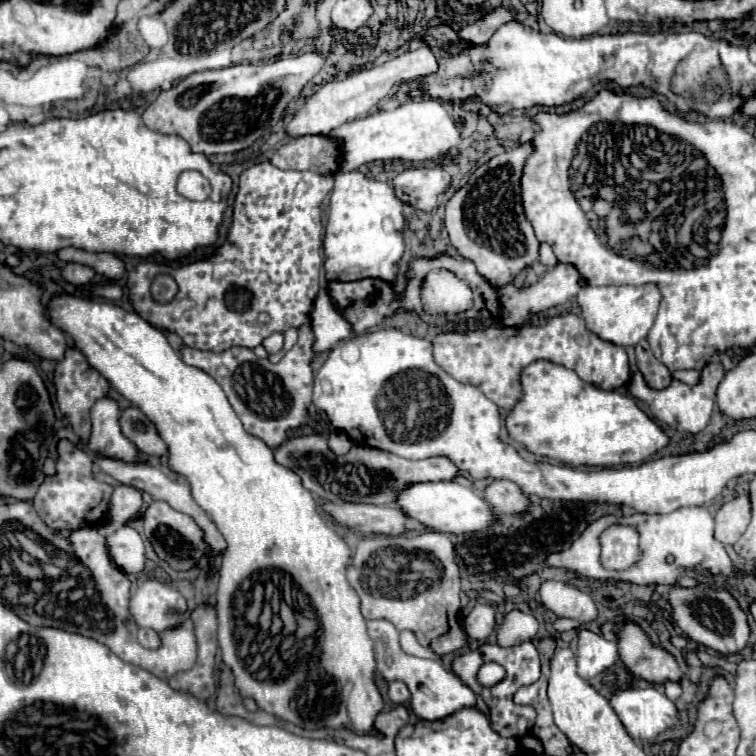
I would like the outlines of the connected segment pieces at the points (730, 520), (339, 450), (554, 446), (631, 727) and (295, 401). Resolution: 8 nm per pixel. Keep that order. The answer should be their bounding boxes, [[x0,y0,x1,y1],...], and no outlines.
[[716,496,750,544],[328,430,352,454],[506,360,668,466],[610,686,678,740],[182,324,322,448]]

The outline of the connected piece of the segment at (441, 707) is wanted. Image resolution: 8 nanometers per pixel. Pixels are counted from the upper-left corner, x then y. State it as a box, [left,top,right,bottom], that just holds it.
[368,620,476,722]

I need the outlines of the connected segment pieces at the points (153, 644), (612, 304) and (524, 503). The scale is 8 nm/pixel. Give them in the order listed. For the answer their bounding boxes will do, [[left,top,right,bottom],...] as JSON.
[[138,628,160,648],[576,284,662,346],[484,480,530,514]]

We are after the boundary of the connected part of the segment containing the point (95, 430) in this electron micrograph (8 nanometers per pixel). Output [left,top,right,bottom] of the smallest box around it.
[88,396,142,462]

